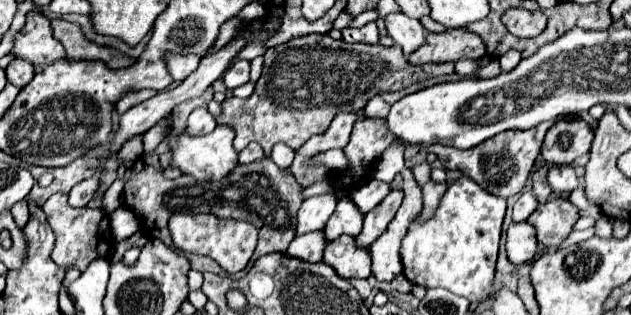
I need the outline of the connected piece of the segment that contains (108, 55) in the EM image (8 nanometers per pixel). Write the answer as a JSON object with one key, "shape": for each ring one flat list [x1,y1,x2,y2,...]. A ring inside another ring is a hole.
{"shape":[[56,18,56,20,52,20,52,32,54,32,54,38,64,46,66,60,100,60,108,68,110,66,128,66,128,64,132,64,132,60,122,56,120,52,88,42,82,36,80,28,72,22]]}

